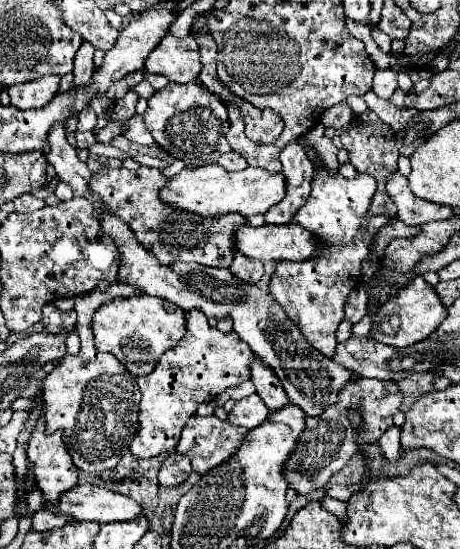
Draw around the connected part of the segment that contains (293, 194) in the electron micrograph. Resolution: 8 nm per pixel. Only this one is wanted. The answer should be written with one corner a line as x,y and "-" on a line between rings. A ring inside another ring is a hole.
300,142
288,144
280,152
280,162
282,174
286,178
286,196
280,204
272,206
266,212
266,224
288,224
310,194
312,164
306,156
304,146

